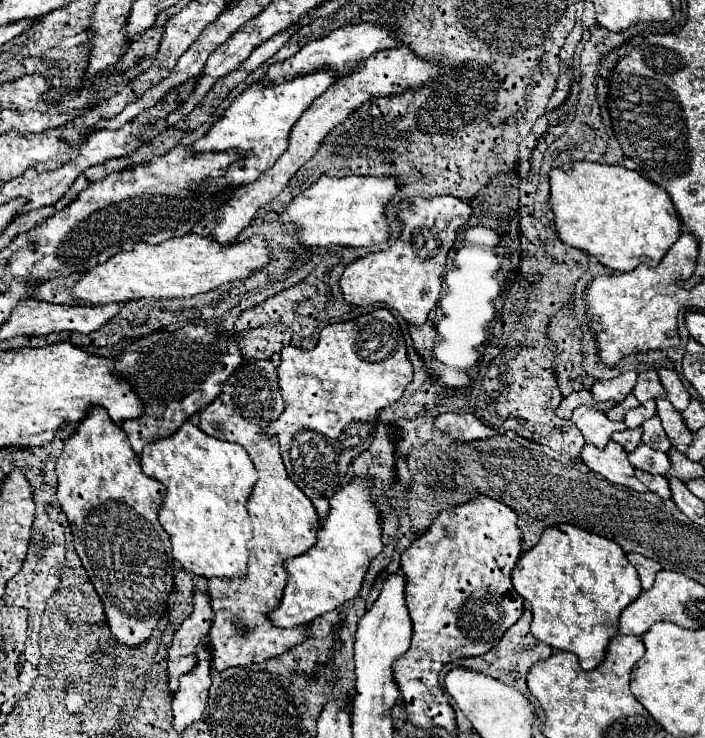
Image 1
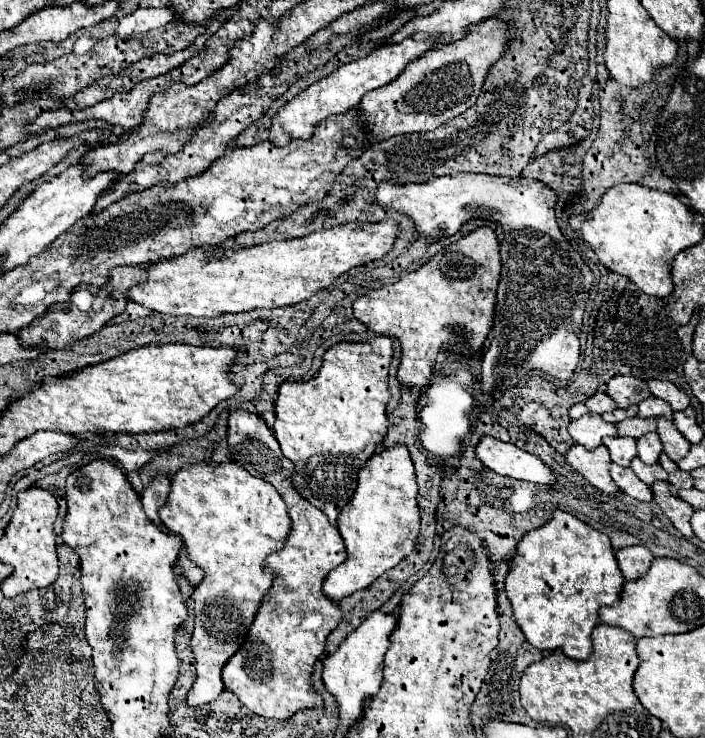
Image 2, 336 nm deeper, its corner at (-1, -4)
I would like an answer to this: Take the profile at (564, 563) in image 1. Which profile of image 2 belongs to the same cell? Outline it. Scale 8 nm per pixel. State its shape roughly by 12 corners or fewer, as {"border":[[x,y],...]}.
{"border":[[565,511],[517,543],[505,591],[539,651],[591,657],[623,587],[611,541]]}

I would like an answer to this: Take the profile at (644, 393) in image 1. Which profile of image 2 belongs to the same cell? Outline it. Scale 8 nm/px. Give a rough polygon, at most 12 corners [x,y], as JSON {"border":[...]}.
{"border":[[657,397],[639,403],[639,417],[673,419],[673,409]]}

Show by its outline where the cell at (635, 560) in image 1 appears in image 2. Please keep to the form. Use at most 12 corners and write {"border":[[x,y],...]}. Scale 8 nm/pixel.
{"border":[[645,547],[615,553],[627,581],[645,575],[653,561]]}

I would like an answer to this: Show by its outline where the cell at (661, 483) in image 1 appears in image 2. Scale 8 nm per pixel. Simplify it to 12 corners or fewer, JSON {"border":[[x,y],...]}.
{"border":[[611,463],[609,473],[623,493],[653,499],[651,489],[629,467]]}

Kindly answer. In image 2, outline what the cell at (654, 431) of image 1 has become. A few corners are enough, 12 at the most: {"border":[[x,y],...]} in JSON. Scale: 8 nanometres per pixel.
{"border":[[647,433],[637,439],[639,459],[647,465],[659,461],[663,445],[659,435]]}

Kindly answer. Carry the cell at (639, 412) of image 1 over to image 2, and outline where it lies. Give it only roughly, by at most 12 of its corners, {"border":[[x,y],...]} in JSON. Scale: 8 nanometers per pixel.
{"border":[[631,417],[617,423],[619,437],[639,439],[655,431],[655,419]]}

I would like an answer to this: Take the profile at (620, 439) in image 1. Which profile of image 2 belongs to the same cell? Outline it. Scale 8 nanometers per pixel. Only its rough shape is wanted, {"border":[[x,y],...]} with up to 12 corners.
{"border":[[605,437],[611,461],[629,467],[637,457],[635,439]]}

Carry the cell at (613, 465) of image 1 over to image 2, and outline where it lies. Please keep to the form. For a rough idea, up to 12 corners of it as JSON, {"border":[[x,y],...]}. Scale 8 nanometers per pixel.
{"border":[[573,445],[565,461],[603,493],[619,491],[609,475],[603,445],[587,451]]}

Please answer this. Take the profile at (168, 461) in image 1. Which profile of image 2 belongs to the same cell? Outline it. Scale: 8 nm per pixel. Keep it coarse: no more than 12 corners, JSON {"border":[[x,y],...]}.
{"border":[[235,463],[183,467],[159,517],[205,573],[189,705],[225,689],[291,519]]}

